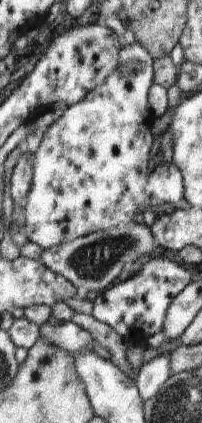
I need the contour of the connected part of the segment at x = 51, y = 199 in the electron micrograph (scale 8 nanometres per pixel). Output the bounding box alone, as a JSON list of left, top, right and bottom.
[22,42,182,249]

